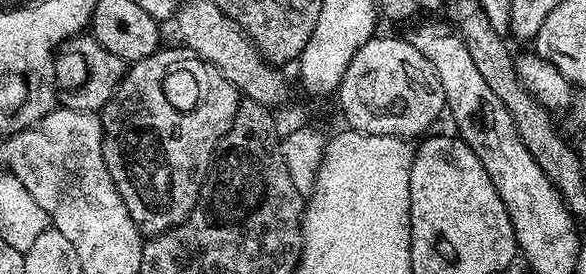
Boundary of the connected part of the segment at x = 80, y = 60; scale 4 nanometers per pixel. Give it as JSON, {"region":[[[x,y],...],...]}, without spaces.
{"region":[[[91,34],[72,36],[55,53],[55,88],[59,106],[99,112],[123,81],[125,70],[124,59],[102,49]]]}

